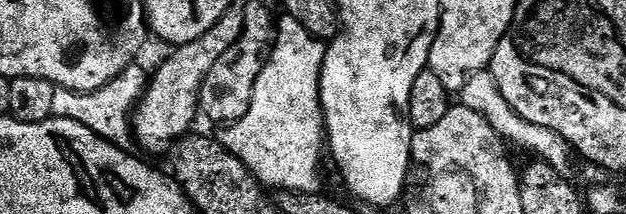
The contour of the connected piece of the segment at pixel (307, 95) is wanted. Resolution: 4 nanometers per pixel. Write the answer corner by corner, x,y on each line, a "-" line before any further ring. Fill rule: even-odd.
288,16
277,19
274,45
267,55
252,96
252,105
238,122
223,127
217,133
218,142
226,151
240,159
261,185
281,192
291,190
294,194
312,194
319,189
318,161
324,158
324,135
326,121
322,115
320,101
320,76
326,55
327,43
321,38
313,38
304,24
296,24

